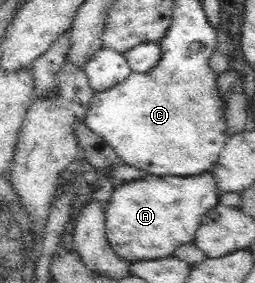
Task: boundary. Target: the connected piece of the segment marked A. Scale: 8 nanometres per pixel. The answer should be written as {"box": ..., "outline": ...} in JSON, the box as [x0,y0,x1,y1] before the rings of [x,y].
{"box":[104,171,219,263],"outline":[[[211,171],[198,176],[163,176],[147,174],[138,180],[122,182],[114,188],[104,209],[104,229],[107,233],[107,243],[119,259],[128,263],[141,260],[158,260],[170,257],[179,246],[193,243],[201,219],[219,204],[219,194],[212,181]]]}

